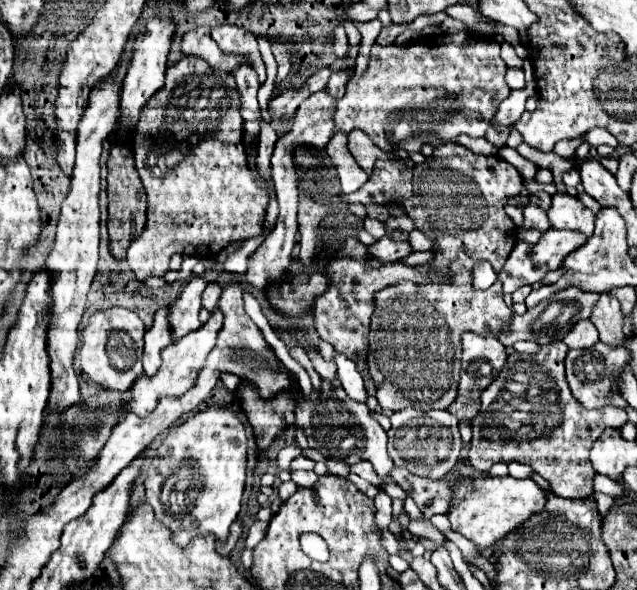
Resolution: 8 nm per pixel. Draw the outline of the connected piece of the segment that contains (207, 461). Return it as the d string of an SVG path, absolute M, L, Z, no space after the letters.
M208 408L188 418L184 424L170 428L166 440L150 460L146 476L146 500L154 508L156 518L172 532L172 542L186 548L192 538L212 534L216 542L224 544L228 530L240 512L240 498L246 478L246 432L240 418L222 408Z

